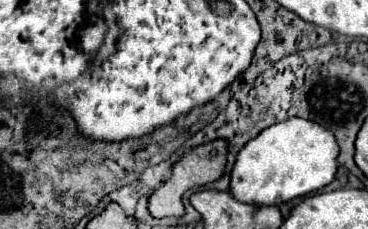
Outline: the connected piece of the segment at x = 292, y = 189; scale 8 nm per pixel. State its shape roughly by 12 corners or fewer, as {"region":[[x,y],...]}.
{"region":[[286,119],[248,141],[230,195],[280,205],[326,187],[330,131]]}

